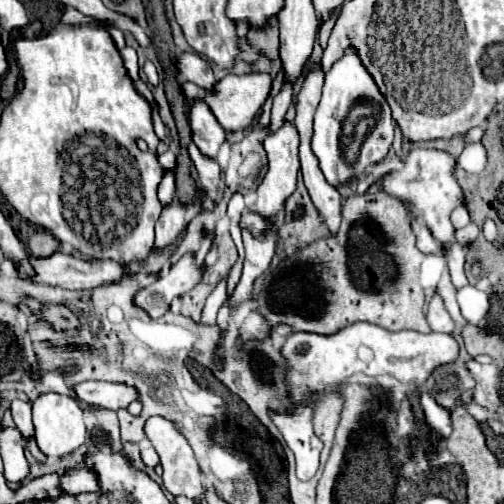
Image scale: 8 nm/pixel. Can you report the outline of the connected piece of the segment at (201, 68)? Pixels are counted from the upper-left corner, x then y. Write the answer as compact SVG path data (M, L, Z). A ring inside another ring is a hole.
M189 52L181 54L177 58L177 72L179 72L177 74L179 82L193 82L207 92L215 90L215 78L213 78L211 64L197 54L189 54Z

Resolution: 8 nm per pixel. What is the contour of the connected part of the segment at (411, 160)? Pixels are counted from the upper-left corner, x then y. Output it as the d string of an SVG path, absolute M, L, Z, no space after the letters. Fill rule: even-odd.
M413 148L403 158L403 168L387 172L375 180L387 192L389 196L395 196L399 200L405 200L411 208L421 214L421 220L433 230L433 234L443 242L443 248L447 254L450 250L455 229L451 223L451 212L459 206L463 206L463 192L455 178L457 168L457 156L445 152L445 150L427 150L427 148Z

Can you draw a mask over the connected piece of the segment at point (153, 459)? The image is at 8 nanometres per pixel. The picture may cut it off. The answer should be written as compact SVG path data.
M149 440L141 442L141 458L143 458L147 468L155 468L159 464L159 456L157 456L157 452Z

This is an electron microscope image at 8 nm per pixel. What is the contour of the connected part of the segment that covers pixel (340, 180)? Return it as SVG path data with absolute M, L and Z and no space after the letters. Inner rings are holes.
M347 48L345 54L325 74L323 96L315 112L311 148L319 160L319 168L325 180L333 186L349 186L363 176L375 160L383 160L393 142L395 122L385 96L379 92L373 76L363 68L355 48ZM361 104L369 104L371 112L357 112Z

